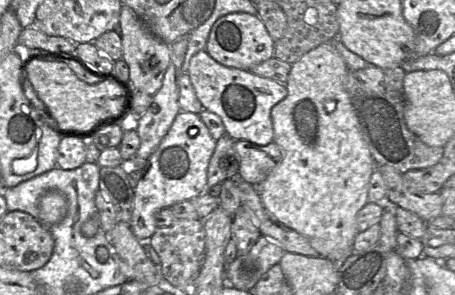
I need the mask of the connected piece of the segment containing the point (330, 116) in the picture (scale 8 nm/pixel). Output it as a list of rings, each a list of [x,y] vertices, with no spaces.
[[[329,41],[310,50],[301,57],[300,60],[292,64],[286,88],[287,96],[277,103],[271,110],[271,119],[274,130],[274,143],[281,151],[281,160],[273,169],[268,177],[258,186],[258,192],[261,196],[265,208],[274,215],[277,220],[285,227],[292,229],[310,239],[312,246],[318,251],[320,256],[339,264],[349,257],[353,252],[353,244],[357,236],[356,217],[359,210],[368,203],[369,181],[372,173],[376,169],[376,163],[366,142],[364,133],[361,129],[359,119],[352,105],[348,92],[348,74],[349,68],[336,50],[333,41]]]

